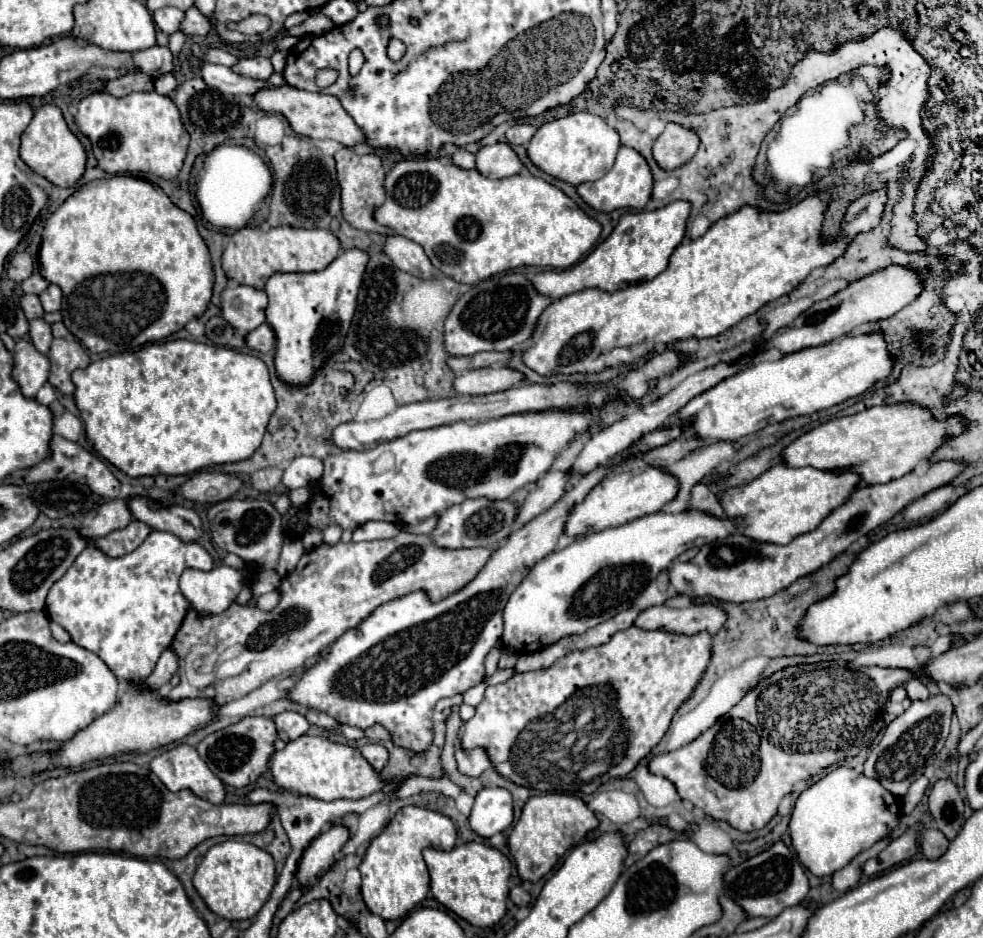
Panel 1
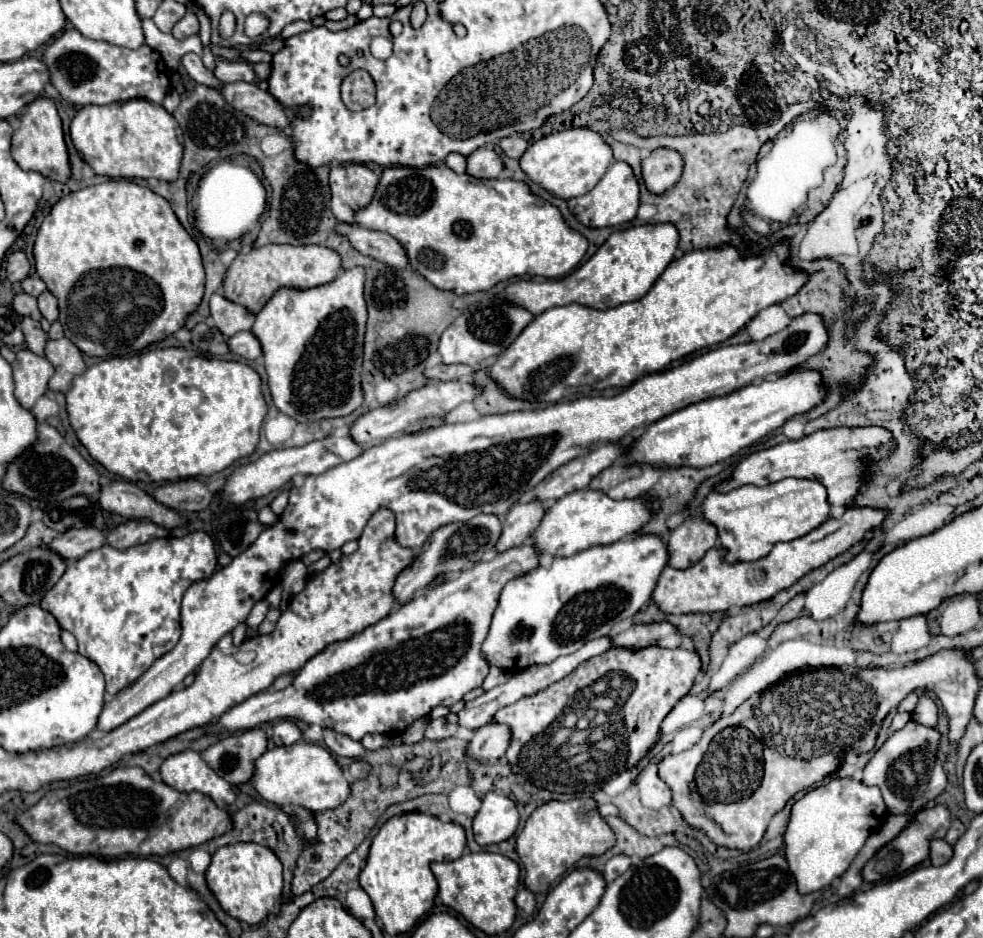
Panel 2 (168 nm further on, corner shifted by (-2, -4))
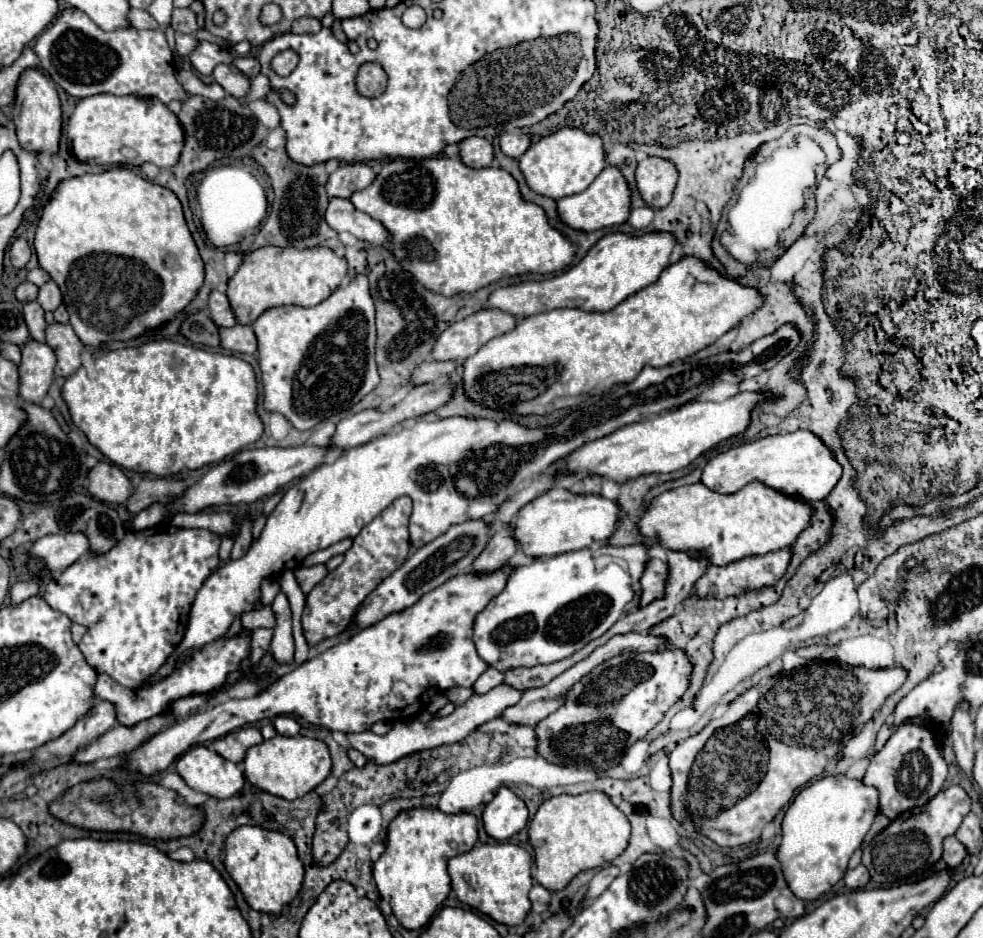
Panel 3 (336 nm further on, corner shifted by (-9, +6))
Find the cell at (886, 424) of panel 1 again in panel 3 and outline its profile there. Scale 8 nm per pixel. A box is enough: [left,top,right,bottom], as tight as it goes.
[702,430,842,502]

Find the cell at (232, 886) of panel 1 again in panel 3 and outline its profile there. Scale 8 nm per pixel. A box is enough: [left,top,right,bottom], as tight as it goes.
[224,826,304,914]

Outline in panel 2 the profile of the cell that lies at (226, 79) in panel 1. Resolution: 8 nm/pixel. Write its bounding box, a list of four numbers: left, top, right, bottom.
[181,54,221,88]

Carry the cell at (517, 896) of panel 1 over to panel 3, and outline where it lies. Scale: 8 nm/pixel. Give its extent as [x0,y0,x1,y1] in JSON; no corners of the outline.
[530,882,550,914]

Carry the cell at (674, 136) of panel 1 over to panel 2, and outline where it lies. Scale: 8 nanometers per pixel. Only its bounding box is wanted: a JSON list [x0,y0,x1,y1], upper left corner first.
[641,148,681,194]

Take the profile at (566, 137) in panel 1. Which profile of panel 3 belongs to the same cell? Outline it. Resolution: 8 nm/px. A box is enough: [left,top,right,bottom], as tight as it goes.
[520,130,606,200]

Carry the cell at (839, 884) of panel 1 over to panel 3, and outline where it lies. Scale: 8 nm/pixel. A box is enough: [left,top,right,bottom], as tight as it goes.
[844,864,870,890]

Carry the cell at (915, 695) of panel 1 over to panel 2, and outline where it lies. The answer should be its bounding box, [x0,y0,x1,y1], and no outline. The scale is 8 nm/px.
[913,696,937,728]

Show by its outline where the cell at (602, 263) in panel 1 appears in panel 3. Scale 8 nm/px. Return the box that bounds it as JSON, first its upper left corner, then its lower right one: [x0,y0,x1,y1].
[488,232,676,318]

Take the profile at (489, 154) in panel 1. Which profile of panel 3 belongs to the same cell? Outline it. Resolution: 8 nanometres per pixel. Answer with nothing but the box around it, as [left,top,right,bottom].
[460,138,494,168]

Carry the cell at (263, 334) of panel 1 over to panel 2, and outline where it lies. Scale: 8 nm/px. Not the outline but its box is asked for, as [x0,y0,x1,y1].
[227,332,263,360]

